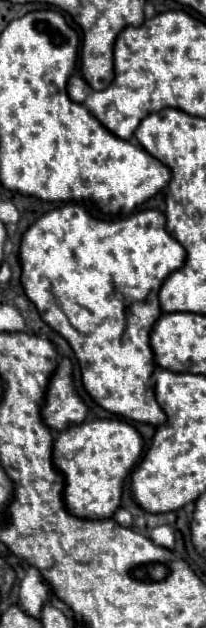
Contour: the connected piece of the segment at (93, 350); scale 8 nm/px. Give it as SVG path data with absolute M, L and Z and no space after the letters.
M68 203L42 215L22 235L22 287L28 299L36 305L42 321L70 343L80 361L80 381L84 391L96 405L112 415L150 425L162 425L166 421L166 415L162 415L162 409L154 399L154 361L148 339L154 321L162 313L156 297L158 289L172 271L182 267L184 259L186 251L166 231L166 217L160 211L138 211L120 221L102 221L92 217L82 205Z

